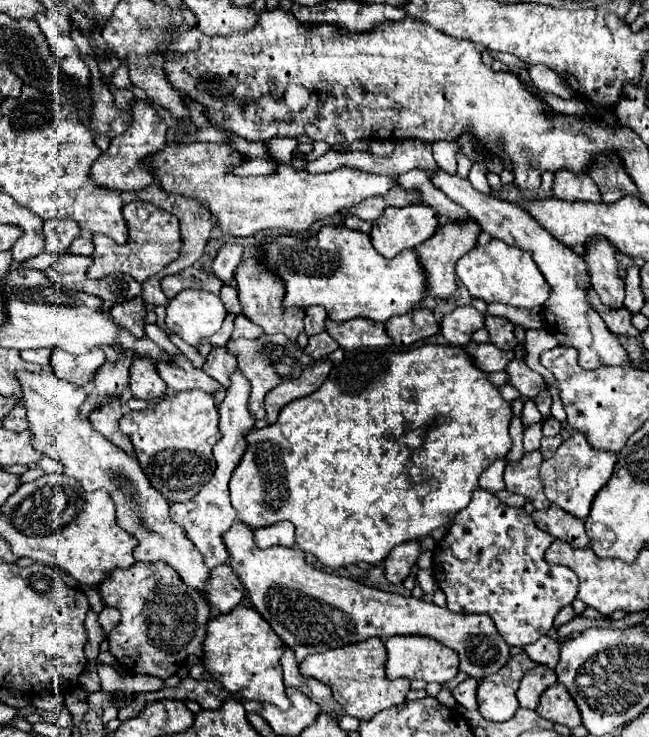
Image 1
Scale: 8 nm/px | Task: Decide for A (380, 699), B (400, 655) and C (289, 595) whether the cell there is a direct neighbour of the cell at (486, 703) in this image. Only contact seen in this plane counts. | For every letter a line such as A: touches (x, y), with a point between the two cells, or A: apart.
A: apart
B: apart
C: touches (497, 671)

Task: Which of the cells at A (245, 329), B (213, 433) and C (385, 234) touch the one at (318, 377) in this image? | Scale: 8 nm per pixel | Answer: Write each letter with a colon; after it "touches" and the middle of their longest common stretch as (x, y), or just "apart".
A: apart
B: apart
C: apart

